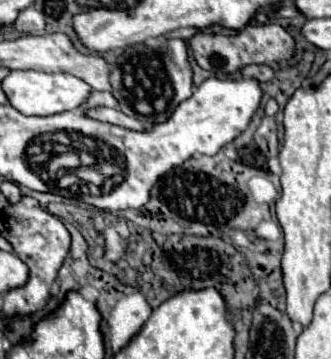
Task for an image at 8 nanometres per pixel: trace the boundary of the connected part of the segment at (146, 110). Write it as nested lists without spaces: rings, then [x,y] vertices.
[[[162,39],[162,47],[148,51],[146,47],[132,47],[120,51],[116,63],[110,67],[112,95],[120,103],[120,111],[154,125],[166,121],[174,109],[192,95],[192,65],[188,61],[188,43],[182,39]]]

